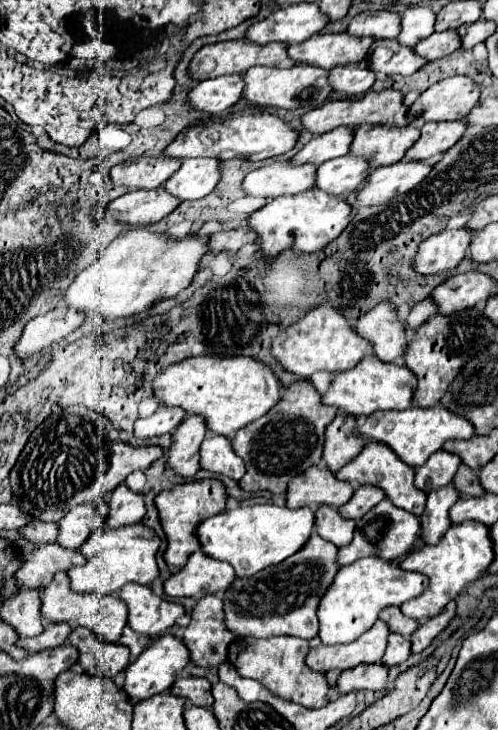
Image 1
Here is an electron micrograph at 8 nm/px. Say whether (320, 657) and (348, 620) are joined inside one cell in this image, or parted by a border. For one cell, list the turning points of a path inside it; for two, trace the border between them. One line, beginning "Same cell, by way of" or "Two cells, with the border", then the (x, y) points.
Two cells, with the border (322, 644), (328, 647), (350, 644), (352, 641), (357, 641), (379, 620)

